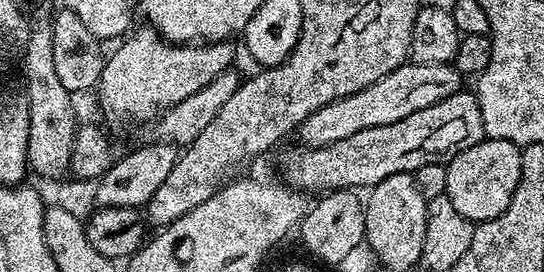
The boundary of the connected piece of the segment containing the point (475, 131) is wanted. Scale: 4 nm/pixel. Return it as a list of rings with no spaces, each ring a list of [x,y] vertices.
[[[461,92],[454,96],[446,96],[446,100],[438,100],[438,104],[430,104],[430,108],[422,108],[422,112],[414,112],[414,116],[406,116],[406,120],[398,120],[394,124],[382,124],[378,128],[366,128],[362,132],[356,132],[354,136],[346,136],[346,140],[338,140],[334,144],[326,144],[325,146],[309,146],[307,148],[299,148],[300,150],[288,150],[284,154],[284,175],[283,181],[289,186],[295,186],[301,192],[309,192],[308,190],[320,190],[316,192],[327,192],[329,190],[346,190],[349,188],[371,188],[377,186],[382,180],[386,180],[386,176],[394,176],[395,174],[415,175],[418,168],[422,168],[426,164],[447,163],[448,159],[454,157],[458,152],[462,152],[466,148],[474,148],[474,144],[483,142],[486,135],[484,133],[484,125],[482,124],[482,108],[478,104],[475,93]]]

